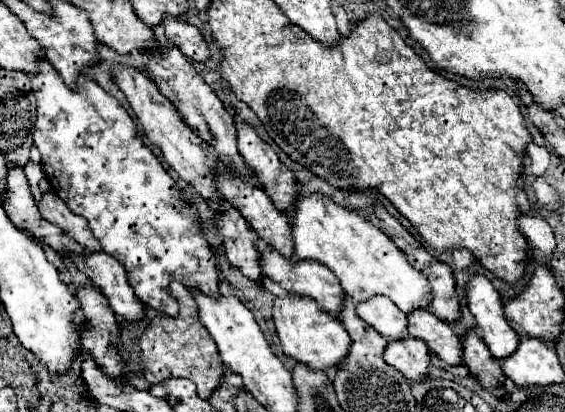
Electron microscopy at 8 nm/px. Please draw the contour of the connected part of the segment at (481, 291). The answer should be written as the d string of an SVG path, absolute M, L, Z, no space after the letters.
M475 275L465 285L467 307L481 329L483 341L495 359L503 359L515 351L519 335L503 319L503 303L491 281L483 275Z

